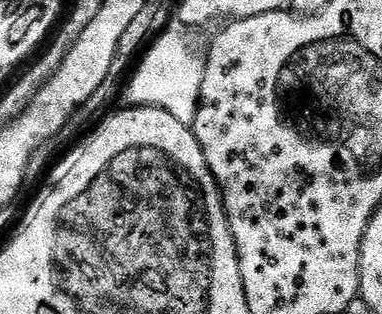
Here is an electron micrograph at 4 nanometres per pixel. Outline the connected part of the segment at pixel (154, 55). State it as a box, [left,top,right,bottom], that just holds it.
[125,35,201,127]

